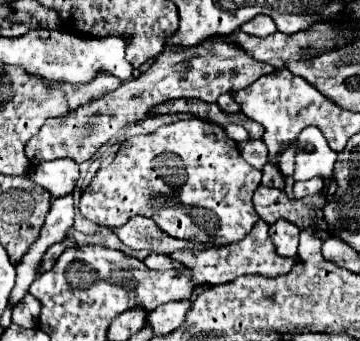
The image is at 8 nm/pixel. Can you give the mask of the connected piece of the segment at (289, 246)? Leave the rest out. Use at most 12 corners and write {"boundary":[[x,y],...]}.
{"boundary":[[284,218],[268,230],[280,256],[296,256],[300,228]]}

